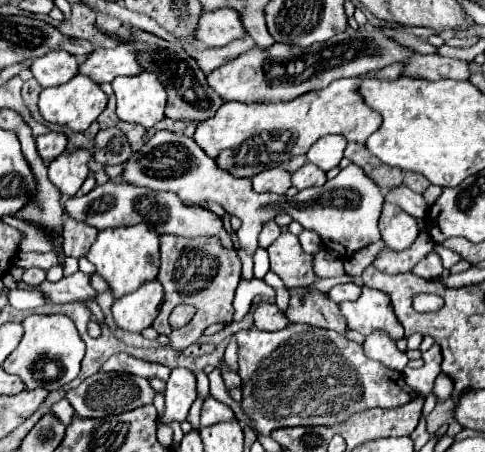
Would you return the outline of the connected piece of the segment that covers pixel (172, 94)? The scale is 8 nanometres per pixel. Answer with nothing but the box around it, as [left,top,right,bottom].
[118,25,224,121]

